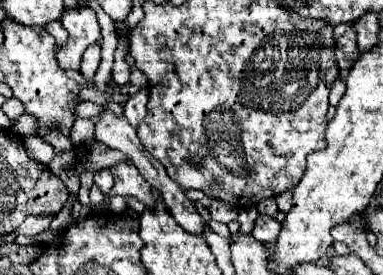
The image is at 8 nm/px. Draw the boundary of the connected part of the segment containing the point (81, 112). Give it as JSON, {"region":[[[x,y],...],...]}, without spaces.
{"region":[[[87,101],[79,103],[79,105],[77,105],[77,117],[89,117],[89,119],[97,119],[97,113],[101,113],[101,109],[95,109],[95,107],[97,107],[97,105],[87,103]]]}

